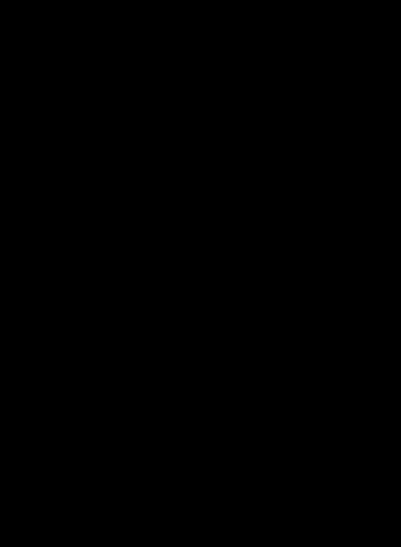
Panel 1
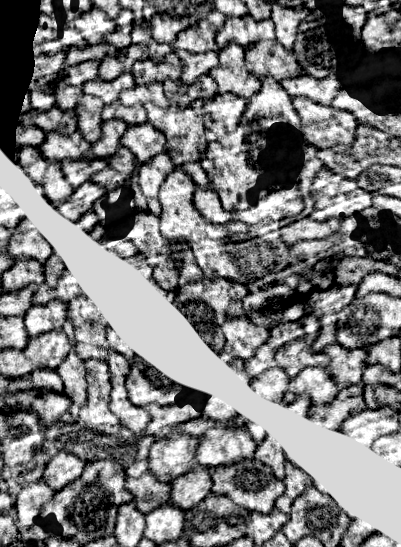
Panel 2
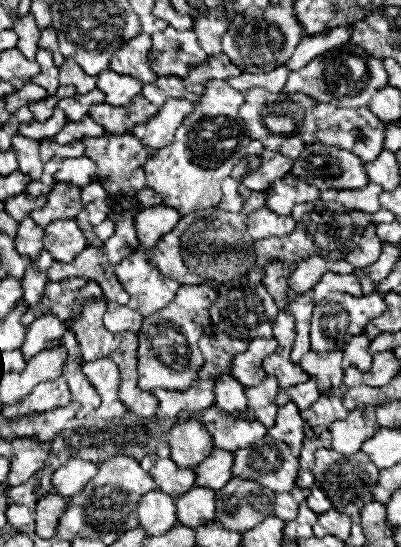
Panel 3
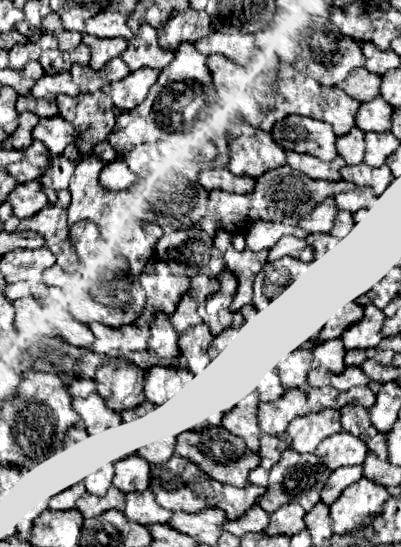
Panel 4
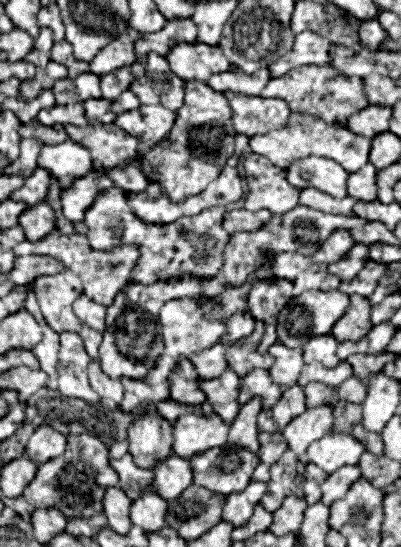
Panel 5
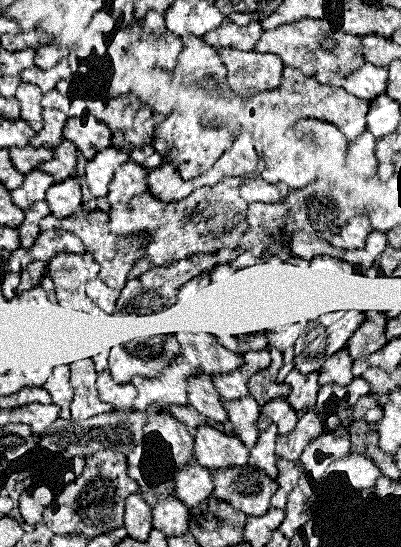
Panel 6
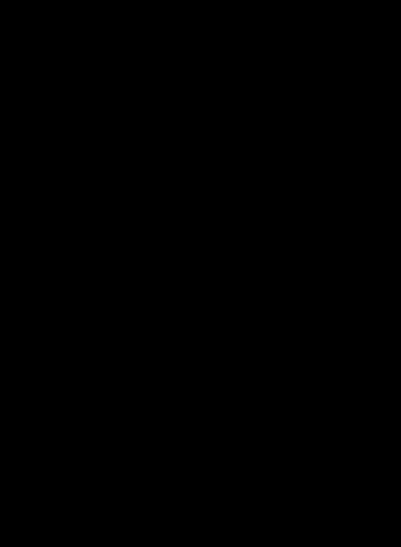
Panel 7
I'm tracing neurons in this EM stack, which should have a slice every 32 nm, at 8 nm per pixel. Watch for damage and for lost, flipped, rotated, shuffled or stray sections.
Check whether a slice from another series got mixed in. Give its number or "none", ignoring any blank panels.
none

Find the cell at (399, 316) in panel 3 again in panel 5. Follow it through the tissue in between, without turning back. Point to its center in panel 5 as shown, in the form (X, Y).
(355, 324)

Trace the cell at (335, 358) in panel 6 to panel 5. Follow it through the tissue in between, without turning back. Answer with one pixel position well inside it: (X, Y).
(320, 348)

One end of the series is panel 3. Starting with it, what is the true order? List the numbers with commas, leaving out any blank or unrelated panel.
3, 4, 2, 6, 5

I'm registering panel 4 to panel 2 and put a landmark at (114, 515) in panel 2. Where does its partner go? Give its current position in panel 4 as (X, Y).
(63, 438)

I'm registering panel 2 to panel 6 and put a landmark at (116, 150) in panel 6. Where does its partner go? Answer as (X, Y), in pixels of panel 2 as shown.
(170, 157)

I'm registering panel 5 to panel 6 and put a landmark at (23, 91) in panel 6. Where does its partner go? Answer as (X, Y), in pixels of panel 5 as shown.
(3, 123)

